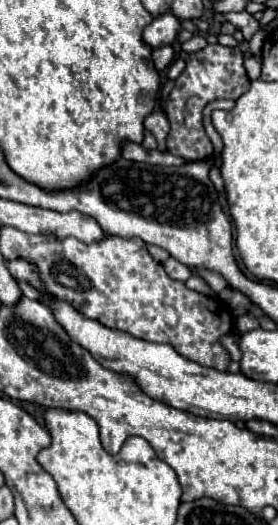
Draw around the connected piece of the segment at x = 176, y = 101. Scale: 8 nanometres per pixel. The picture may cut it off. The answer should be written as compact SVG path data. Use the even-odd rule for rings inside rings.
M221 43L207 45L205 49L191 53L185 71L177 77L173 91L169 93L165 113L171 123L167 137L167 151L183 157L185 161L205 161L213 155L213 145L203 127L203 109L215 99L239 99L251 81L243 67L243 53L239 47L225 47Z

